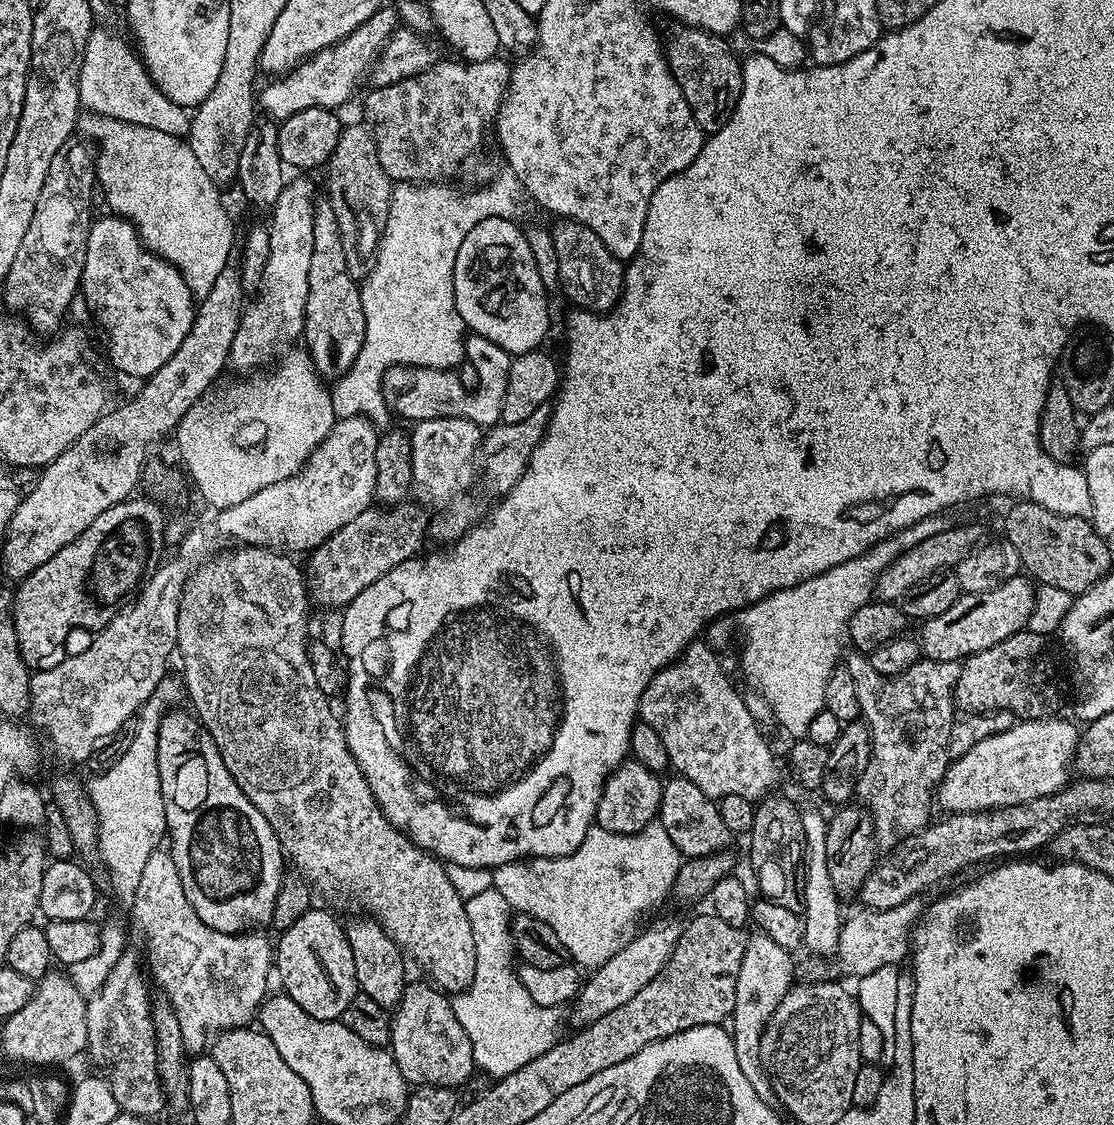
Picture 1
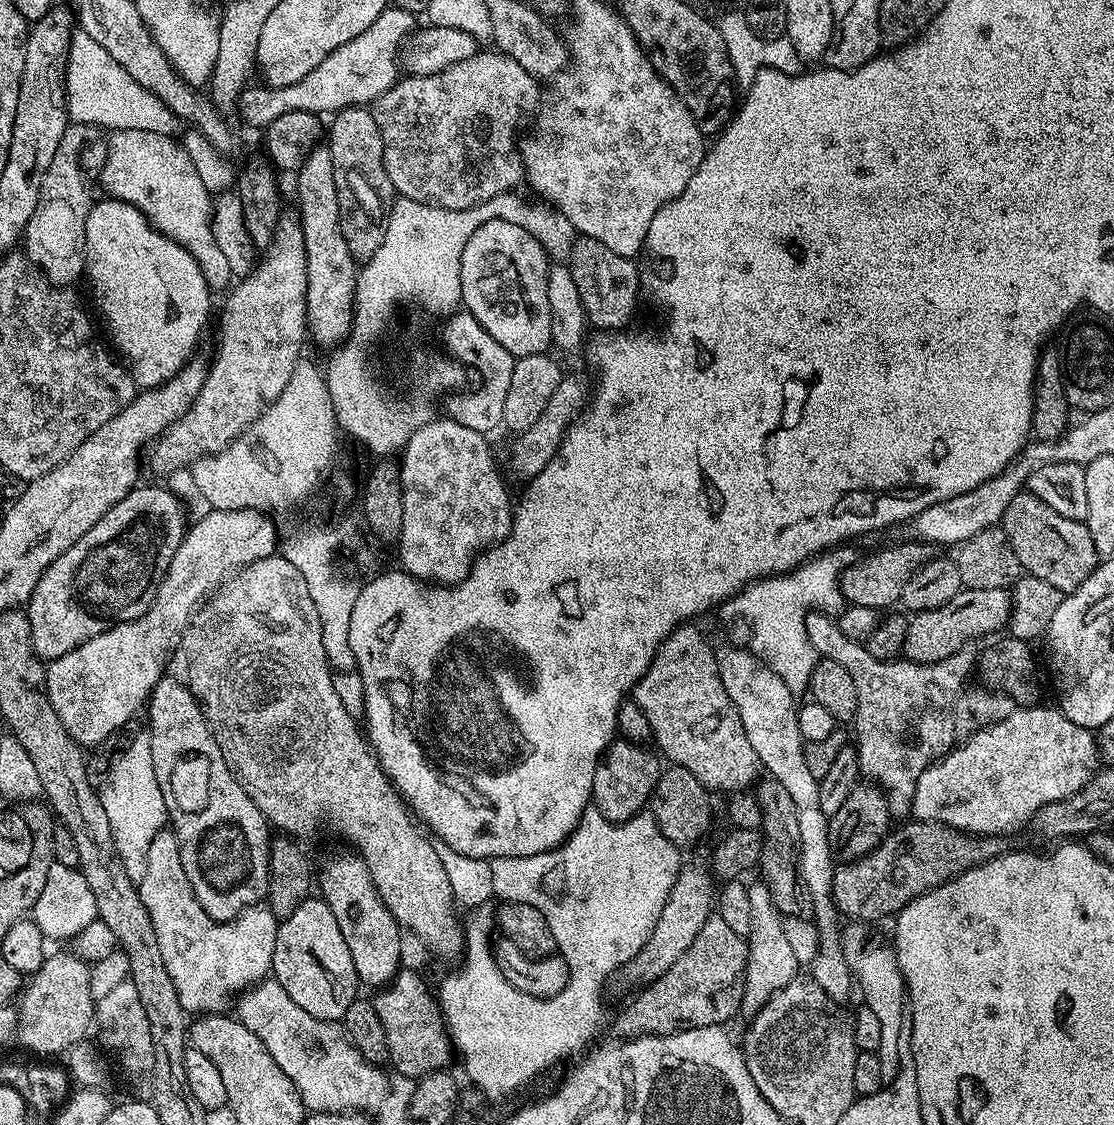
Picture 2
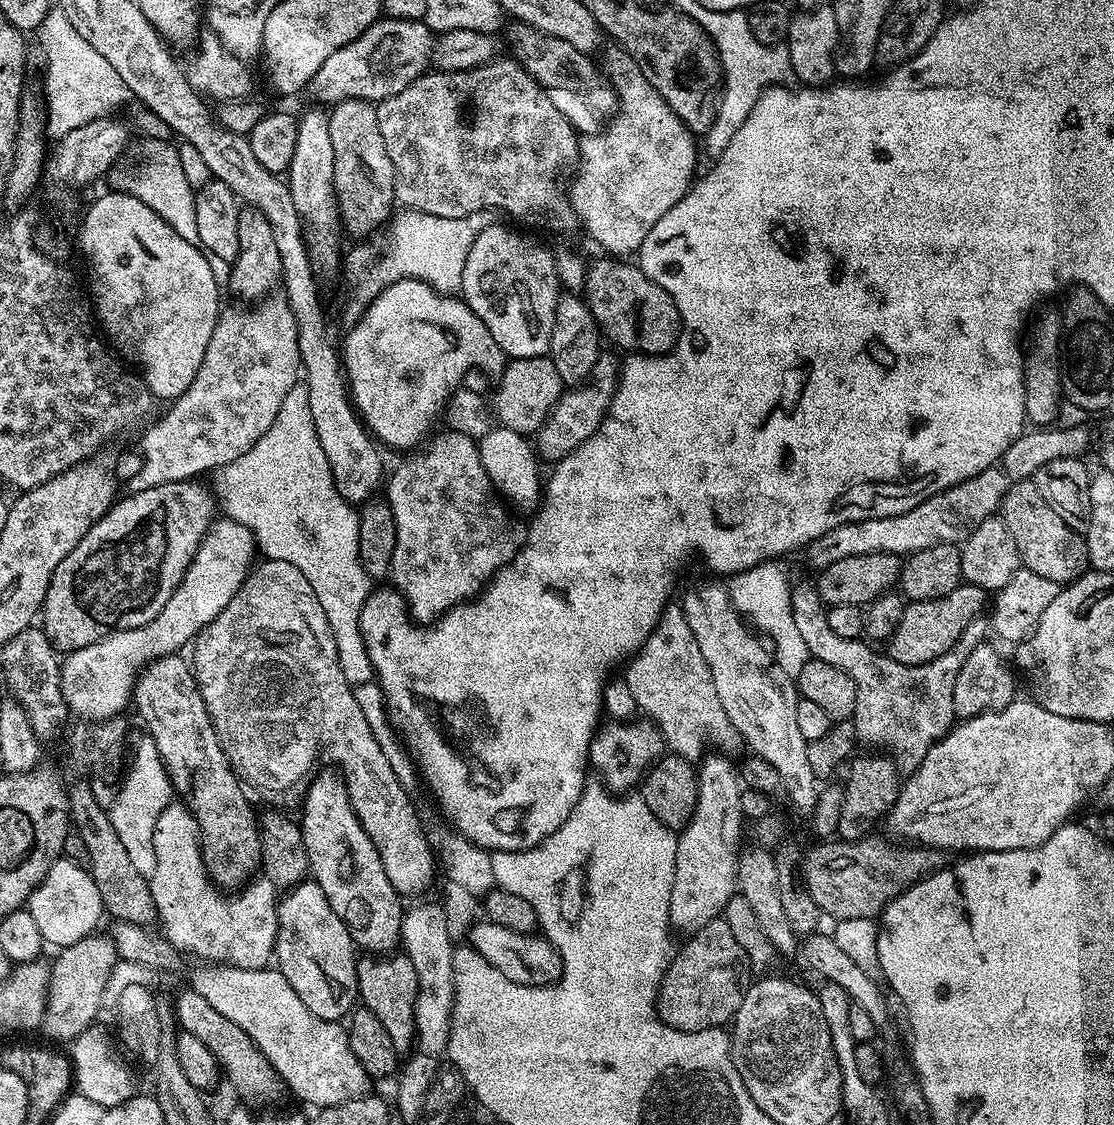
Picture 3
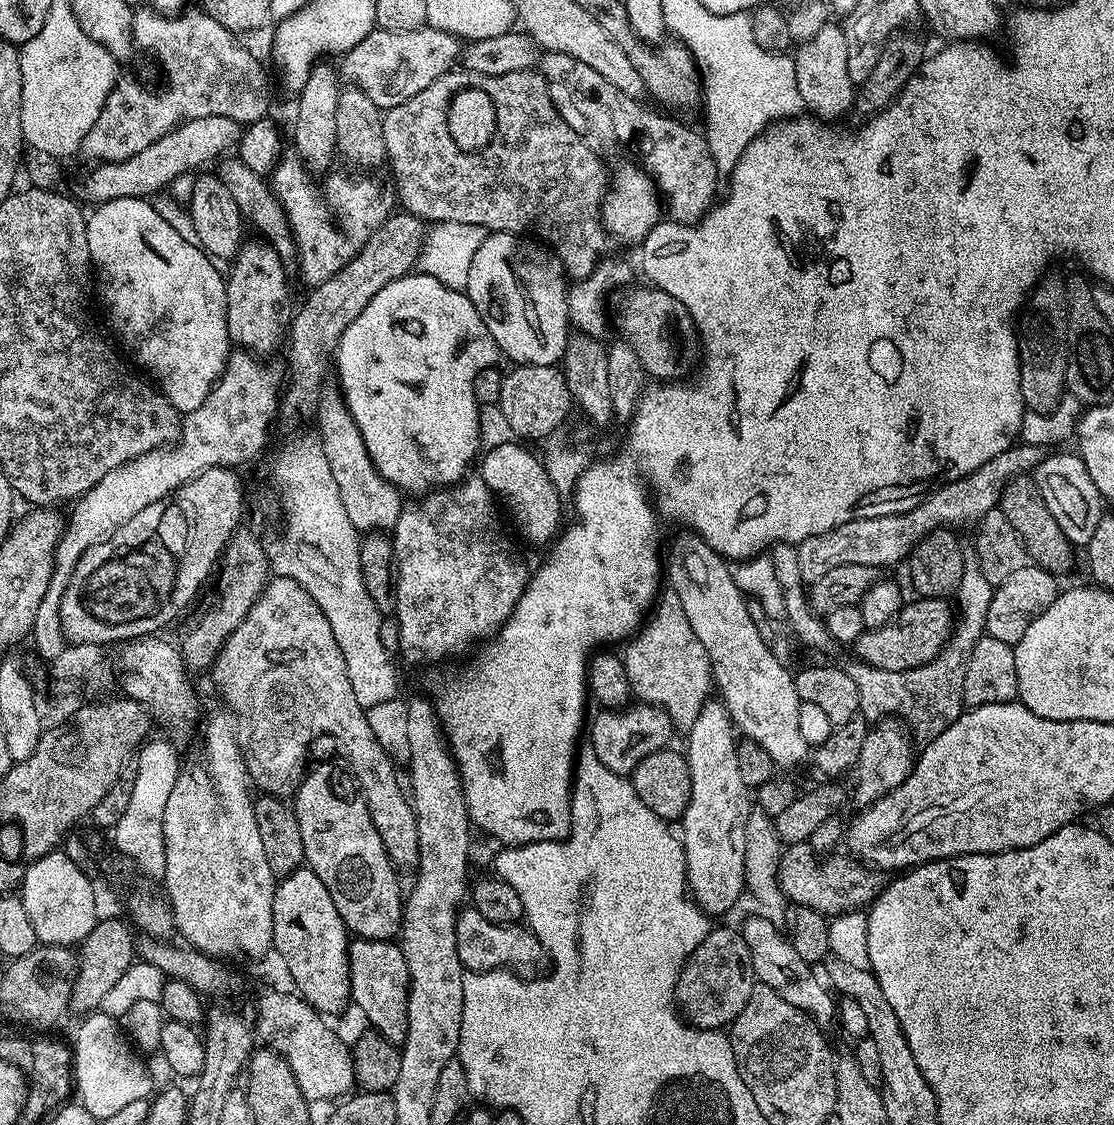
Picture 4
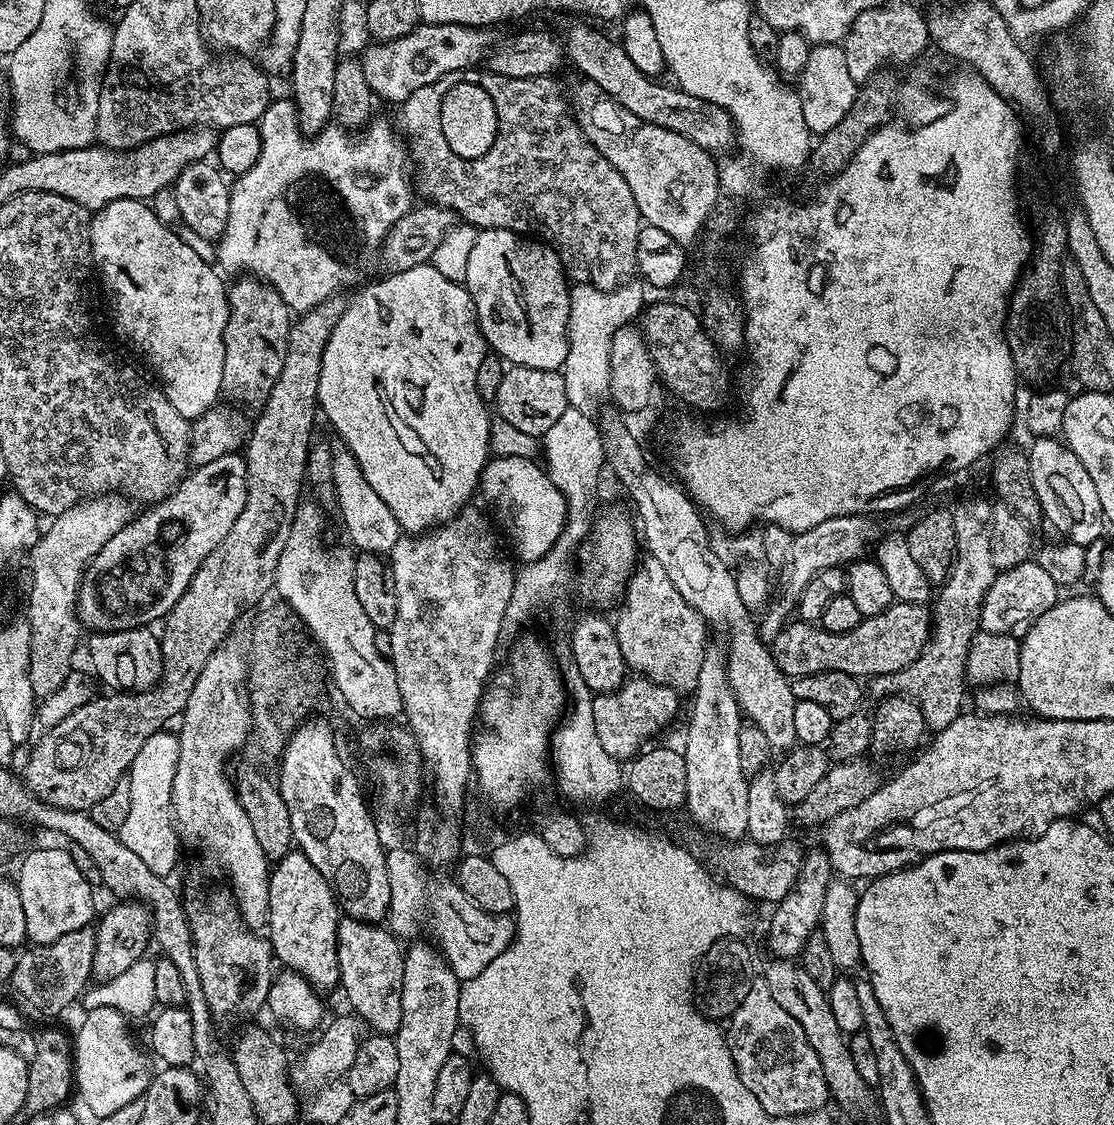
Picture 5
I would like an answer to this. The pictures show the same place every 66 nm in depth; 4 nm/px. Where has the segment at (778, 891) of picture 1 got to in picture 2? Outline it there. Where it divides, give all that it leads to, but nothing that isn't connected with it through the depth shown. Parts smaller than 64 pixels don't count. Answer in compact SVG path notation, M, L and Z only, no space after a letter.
M771 778L757 779L754 785L756 801L762 809L762 822L759 831L764 834L764 845L758 865L758 872L761 872L763 883L767 884L770 894L774 898L776 908L784 916L797 916L800 920L807 920L812 916L812 900L800 876L800 839L798 838L798 810L794 810L794 802L790 794L782 787L782 782Z

